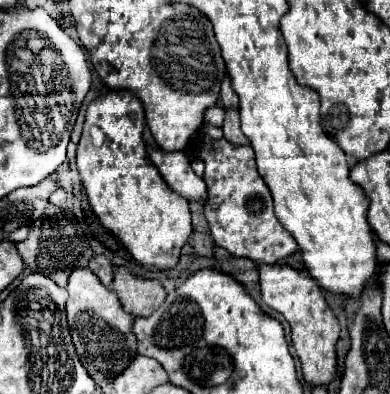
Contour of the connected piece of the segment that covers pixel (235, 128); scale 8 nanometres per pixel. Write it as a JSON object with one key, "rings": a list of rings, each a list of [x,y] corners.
{"rings":[[[228,108],[228,110],[226,110],[226,118],[224,118],[222,130],[224,130],[224,138],[228,138],[232,144],[236,144],[236,146],[246,146],[246,144],[250,144],[248,138],[244,136],[244,132],[240,130],[238,110],[234,110],[234,108]]]}

